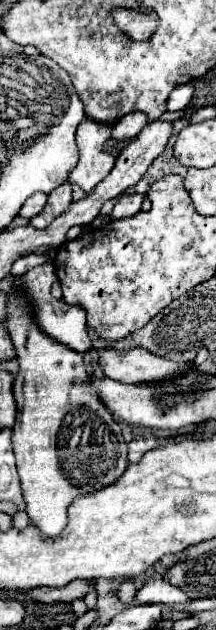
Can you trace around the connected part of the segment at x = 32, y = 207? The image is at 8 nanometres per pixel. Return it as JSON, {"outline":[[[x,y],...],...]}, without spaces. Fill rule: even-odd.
{"outline":[[[34,193],[32,197],[28,197],[24,205],[22,205],[22,209],[20,209],[20,217],[30,219],[30,217],[38,215],[38,213],[43,210],[44,205],[46,205],[47,199],[48,195],[45,193]]]}

